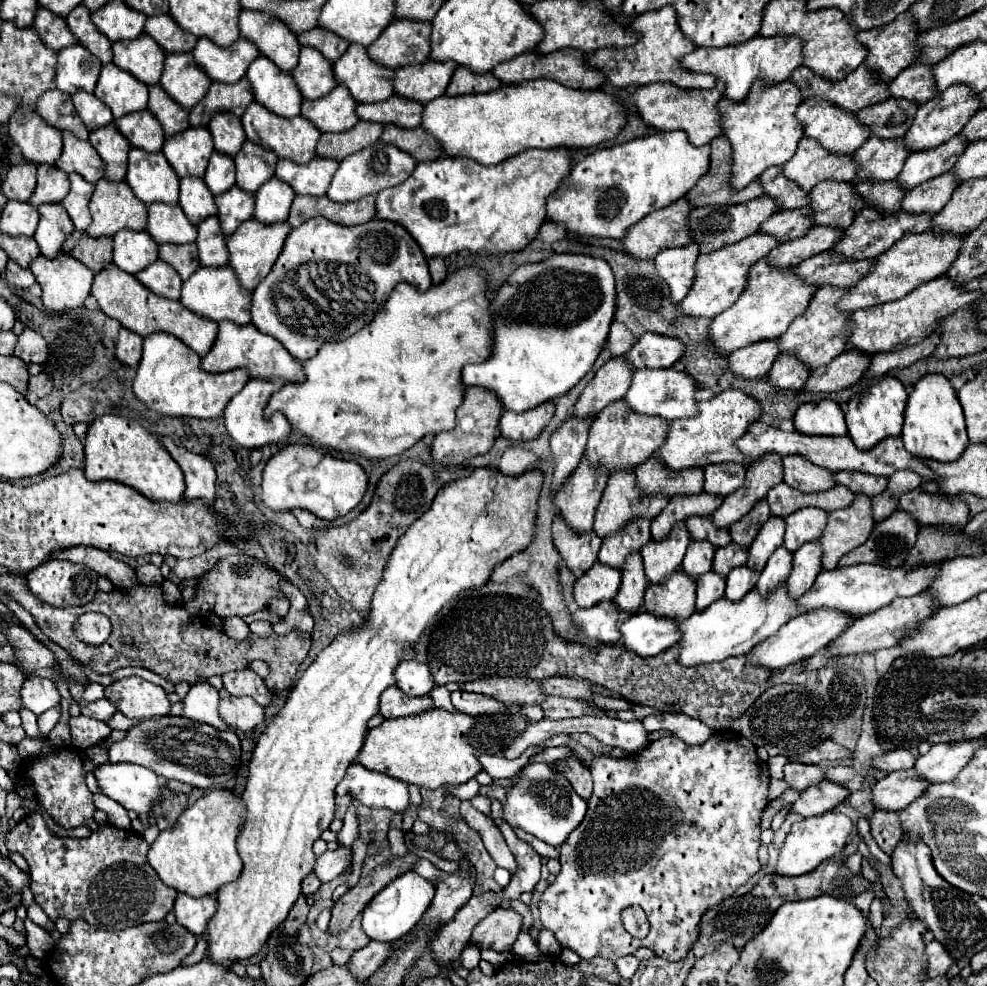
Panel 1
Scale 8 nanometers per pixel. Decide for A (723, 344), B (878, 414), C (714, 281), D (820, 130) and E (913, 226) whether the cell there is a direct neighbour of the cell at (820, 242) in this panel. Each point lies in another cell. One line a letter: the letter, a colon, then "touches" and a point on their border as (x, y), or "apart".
A: touches (776, 268)
B: apart
C: touches (771, 249)
D: apart
E: touches (835, 241)

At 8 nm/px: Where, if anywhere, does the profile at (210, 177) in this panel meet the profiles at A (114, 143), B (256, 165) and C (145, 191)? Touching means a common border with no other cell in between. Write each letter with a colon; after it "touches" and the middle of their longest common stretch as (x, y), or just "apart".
A: apart
B: touches (235, 170)
C: apart

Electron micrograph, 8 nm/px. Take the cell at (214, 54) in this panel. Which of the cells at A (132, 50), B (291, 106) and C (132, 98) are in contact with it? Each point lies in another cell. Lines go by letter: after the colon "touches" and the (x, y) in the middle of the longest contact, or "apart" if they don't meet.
A: apart
B: touches (249, 65)
C: apart

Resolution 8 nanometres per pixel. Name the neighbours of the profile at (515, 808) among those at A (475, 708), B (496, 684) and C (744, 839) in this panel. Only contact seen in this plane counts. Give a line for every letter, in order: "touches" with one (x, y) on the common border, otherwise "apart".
A: apart
B: apart
C: touches (578, 824)

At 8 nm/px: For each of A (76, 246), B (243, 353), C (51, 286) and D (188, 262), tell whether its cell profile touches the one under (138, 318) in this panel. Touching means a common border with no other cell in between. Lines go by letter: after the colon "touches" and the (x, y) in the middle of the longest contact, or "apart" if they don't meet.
A: touches (103, 267)
B: touches (214, 341)
C: touches (92, 284)
D: apart

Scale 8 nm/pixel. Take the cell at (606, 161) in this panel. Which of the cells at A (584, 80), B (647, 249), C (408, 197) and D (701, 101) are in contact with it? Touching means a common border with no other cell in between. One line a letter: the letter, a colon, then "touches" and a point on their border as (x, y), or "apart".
A: apart
B: touches (649, 213)
C: touches (554, 191)
D: touches (686, 135)

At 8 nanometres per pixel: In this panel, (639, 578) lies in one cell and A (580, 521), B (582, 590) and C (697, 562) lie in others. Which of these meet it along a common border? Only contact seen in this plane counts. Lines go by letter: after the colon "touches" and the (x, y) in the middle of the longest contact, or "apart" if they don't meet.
A: apart
B: touches (618, 586)
C: apart

